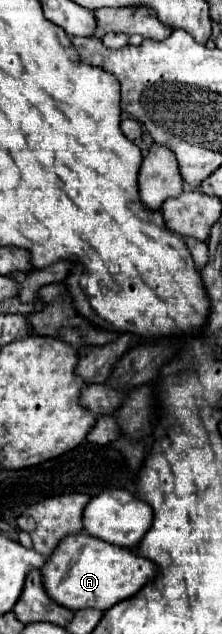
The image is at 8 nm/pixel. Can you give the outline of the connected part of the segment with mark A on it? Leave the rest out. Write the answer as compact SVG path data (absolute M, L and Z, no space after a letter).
M74 534L58 542L40 572L42 586L56 604L70 610L108 610L110 606L134 596L148 580L152 580L156 576L156 566L126 548L112 546L88 534Z

